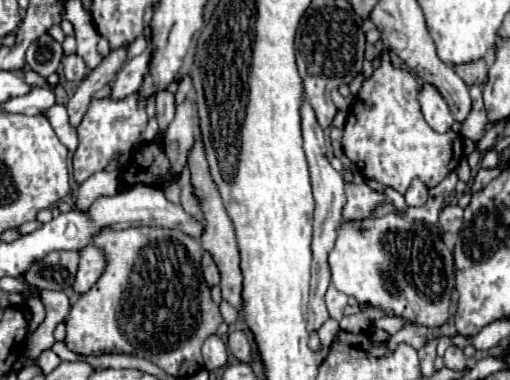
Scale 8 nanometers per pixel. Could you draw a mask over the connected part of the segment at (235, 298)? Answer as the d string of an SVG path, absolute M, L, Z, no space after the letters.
M197 138L191 154L189 154L189 166L191 166L191 182L195 186L195 194L201 202L201 210L205 214L205 234L201 236L201 244L205 250L209 250L213 254L213 260L219 266L221 272L221 292L223 292L223 300L227 300L233 308L237 308L239 312L243 310L243 298L241 298L241 290L243 290L243 274L241 274L241 266L239 266L239 248L237 248L237 240L235 240L235 232L233 232L233 224L223 208L221 196L215 188L215 182L211 180L209 174L209 166L205 160L205 152L201 146L201 140Z

